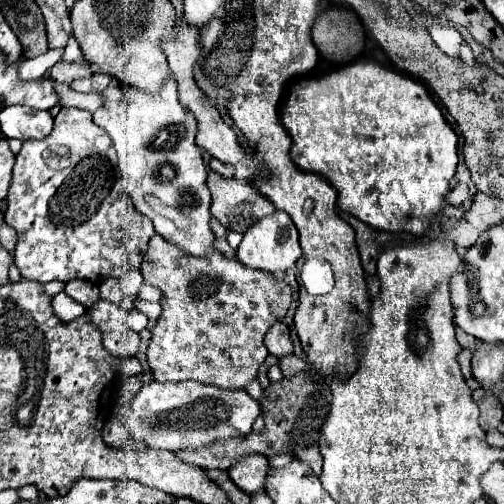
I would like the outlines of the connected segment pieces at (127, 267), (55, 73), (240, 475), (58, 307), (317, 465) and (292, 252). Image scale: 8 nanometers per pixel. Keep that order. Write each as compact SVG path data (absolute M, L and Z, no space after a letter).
M62 107L54 117L54 129L48 137L24 141L22 151L16 155L4 219L18 233L14 259L22 277L40 283L86 279L98 285L110 277L140 269L148 241L154 235L152 221L136 211L130 195L120 185L118 155L110 137L92 121L92 113L76 107Z
M86 59L84 61L74 61L74 63L58 61L50 69L50 79L58 81L58 83L66 83L66 85L72 85L72 81L82 79L82 77L90 77L90 75L92 75L92 71L90 71L90 63Z
M248 455L242 457L236 465L228 469L230 479L248 495L264 491L266 475L268 475L268 459L264 455Z
M64 291L58 293L58 295L54 295L52 305L54 305L54 313L58 315L60 321L74 321L76 317L80 317L80 315L86 311L80 303L76 303L76 301L74 301L72 297L68 297Z
M317 445L298 450L296 457L306 461L312 467L312 471L316 475L320 475L320 471L322 471L322 455L320 455L320 449Z
M276 211L274 215L258 219L242 237L242 243L236 249L238 261L242 261L250 269L260 269L268 273L278 273L294 267L294 263L300 259L302 249L298 243L298 231L292 223L292 219L284 211Z

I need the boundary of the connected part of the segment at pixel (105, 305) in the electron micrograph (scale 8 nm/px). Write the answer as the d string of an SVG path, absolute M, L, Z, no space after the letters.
M98 301L96 305L92 305L88 309L88 313L92 315L94 325L102 331L104 347L112 355L122 355L122 357L136 355L138 345L140 345L140 337L136 331L132 331L124 323L126 311L122 311L116 303Z

